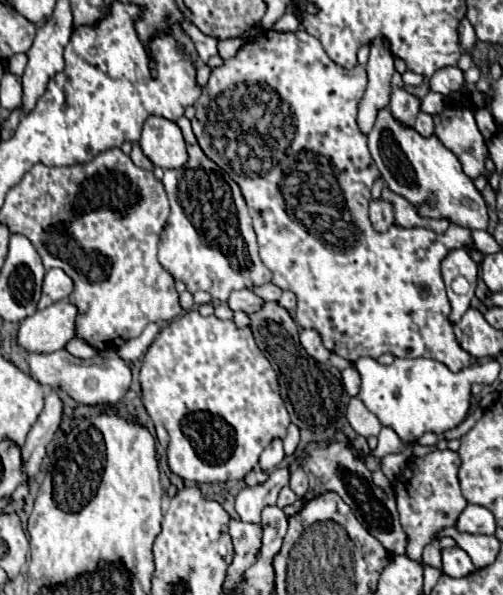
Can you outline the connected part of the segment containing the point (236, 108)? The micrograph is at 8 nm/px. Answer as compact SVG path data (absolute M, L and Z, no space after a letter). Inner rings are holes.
M273 29L259 31L259 35L255 39L249 39L243 43L243 47L237 51L235 57L225 59L223 65L211 69L209 83L203 87L201 97L195 101L195 119L191 121L193 133L195 133L197 143L203 149L203 153L215 165L219 165L223 171L227 171L227 175L233 177L233 181L237 181L237 185L243 193L243 199L249 207L249 215L253 219L253 227L255 227L257 243L259 243L259 257L261 257L263 265L271 269L273 285L277 285L279 289L293 291L297 297L297 309L295 309L297 325L301 325L303 329L317 329L321 339L323 339L323 345L329 351L335 351L339 357L343 357L351 363L357 361L359 357L377 359L383 353L391 353L395 357L431 357L431 359L447 365L451 371L461 371L461 369L473 365L477 359L473 355L465 353L453 335L453 327L449 321L451 305L449 305L449 299L445 293L445 283L443 283L441 273L439 273L439 263L443 261L443 257L451 249L471 245L471 233L469 233L469 229L459 227L459 225L449 225L449 229L443 235L437 235L437 233L423 229L423 227L401 229L401 227L391 225L389 231L385 231L385 233L377 233L371 227L371 221L367 215L371 187L381 173L379 173L379 169L377 169L377 165L367 149L365 135L357 127L357 105L359 105L359 99L363 97L365 87L367 87L365 67L361 67L361 65L357 65L355 69L339 67L337 63L333 63L329 59L329 55L323 51L321 43L313 35L309 35L305 29L299 29L295 33L279 33Z

